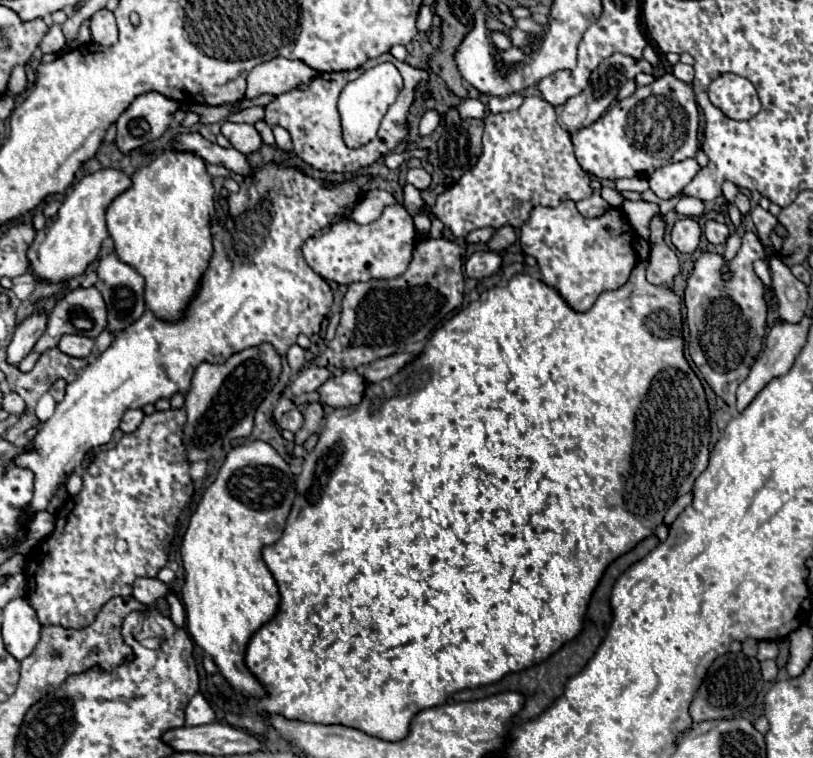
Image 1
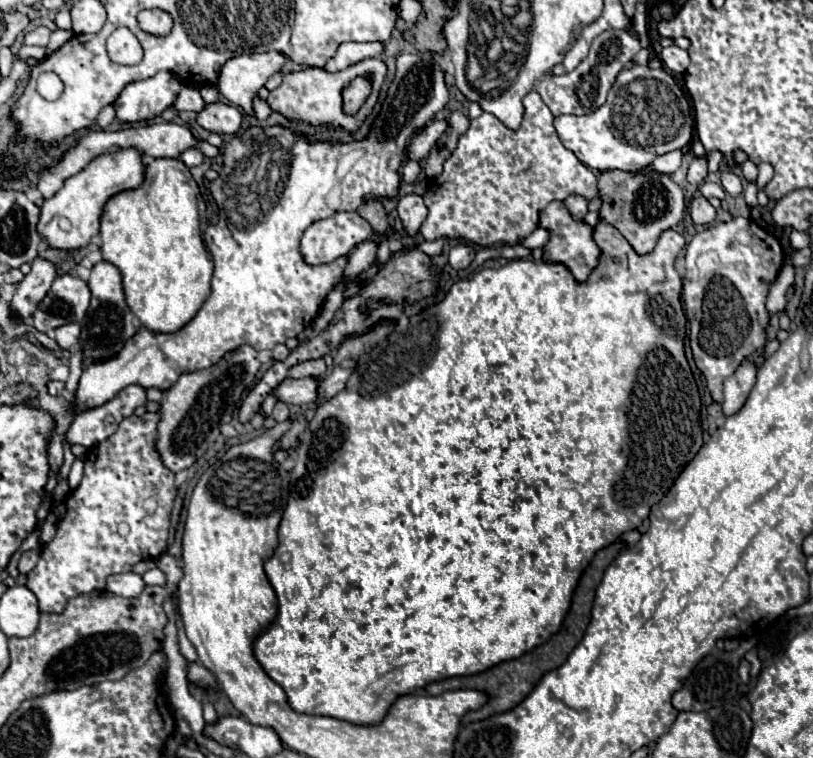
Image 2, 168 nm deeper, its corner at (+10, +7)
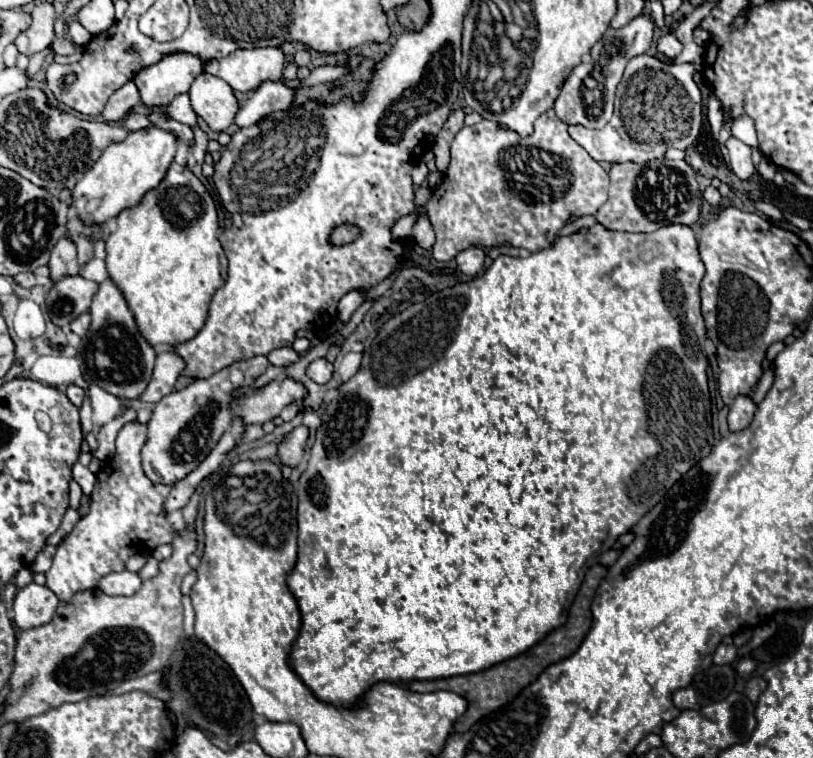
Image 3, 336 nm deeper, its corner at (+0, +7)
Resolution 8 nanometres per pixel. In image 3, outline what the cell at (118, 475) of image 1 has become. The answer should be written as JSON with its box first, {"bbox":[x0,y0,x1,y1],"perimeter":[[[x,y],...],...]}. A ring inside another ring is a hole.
{"bbox":[46,423,174,601],"perimeter":[[[126,423],[116,437],[116,457],[98,473],[98,483],[90,495],[90,511],[82,517],[72,533],[58,545],[52,567],[46,573],[50,587],[60,601],[74,593],[94,589],[110,571],[124,571],[124,563],[134,553],[150,553],[162,543],[170,543],[174,529],[162,513],[164,499],[170,493],[166,485],[152,485],[140,465],[140,449],[146,441],[146,425]],[[118,463],[118,467],[114,467]]]}

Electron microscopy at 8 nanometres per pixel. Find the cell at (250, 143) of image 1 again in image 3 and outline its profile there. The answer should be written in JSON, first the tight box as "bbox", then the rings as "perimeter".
{"bbox":[188,73,238,131],"perimeter":[[[200,73],[194,79],[188,95],[196,115],[200,115],[212,131],[226,131],[226,127],[234,123],[238,101],[232,87],[226,81],[220,81],[220,77]]]}

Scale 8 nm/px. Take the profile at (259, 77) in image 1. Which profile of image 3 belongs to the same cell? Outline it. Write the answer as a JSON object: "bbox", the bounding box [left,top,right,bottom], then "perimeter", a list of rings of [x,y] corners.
{"bbox":[204,47,284,91],"perimeter":[[[278,47],[238,49],[220,61],[208,61],[204,71],[224,79],[234,91],[254,91],[264,81],[280,81],[284,53]]]}

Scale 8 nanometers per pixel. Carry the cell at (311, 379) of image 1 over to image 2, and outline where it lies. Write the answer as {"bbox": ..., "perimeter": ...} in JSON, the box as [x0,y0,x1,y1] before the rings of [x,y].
{"bbox":[288,359,326,379],"perimeter":[[[314,359],[314,361],[304,361],[294,365],[288,371],[288,377],[292,379],[300,379],[300,377],[322,377],[326,373],[326,363],[324,359]]]}

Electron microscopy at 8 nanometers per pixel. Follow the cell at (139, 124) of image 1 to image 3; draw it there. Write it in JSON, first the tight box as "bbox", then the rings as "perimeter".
{"bbox":[136,53,204,107],"perimeter":[[[168,53],[156,65],[144,67],[136,77],[142,101],[148,107],[168,105],[176,95],[188,93],[192,81],[204,71],[204,61],[192,53]]]}

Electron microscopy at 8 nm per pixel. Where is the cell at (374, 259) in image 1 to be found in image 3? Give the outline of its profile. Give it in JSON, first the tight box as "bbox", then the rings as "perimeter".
{"bbox":[332,225,358,245],"perimeter":[[[342,225],[342,227],[336,227],[336,231],[332,233],[332,243],[334,245],[344,245],[344,243],[350,243],[352,239],[356,239],[356,235],[358,235],[356,227]]]}

